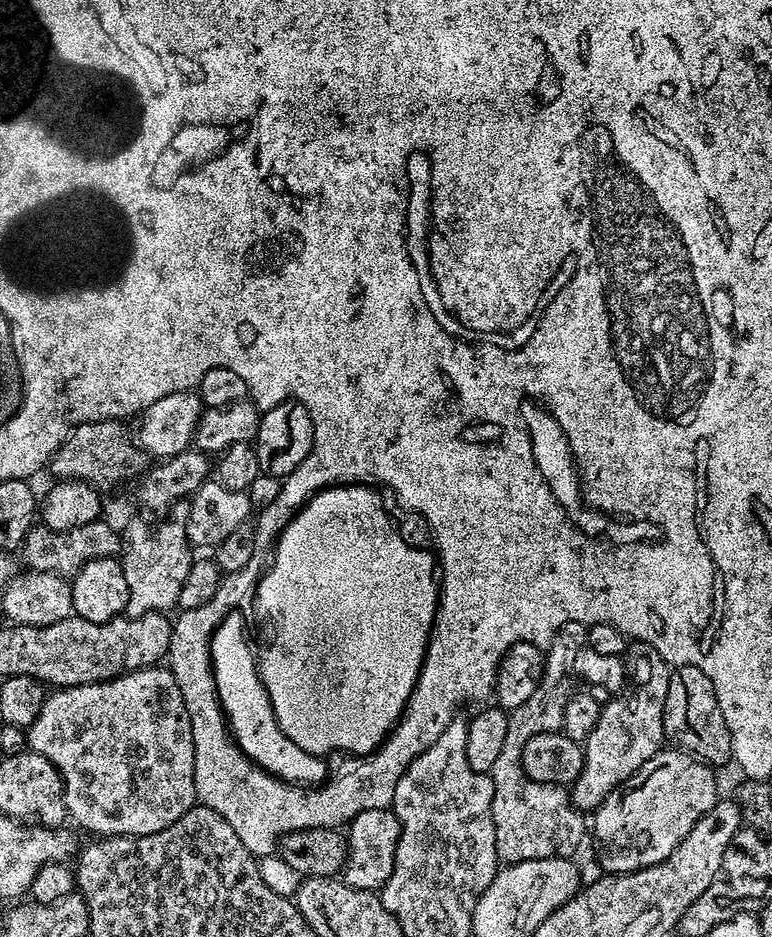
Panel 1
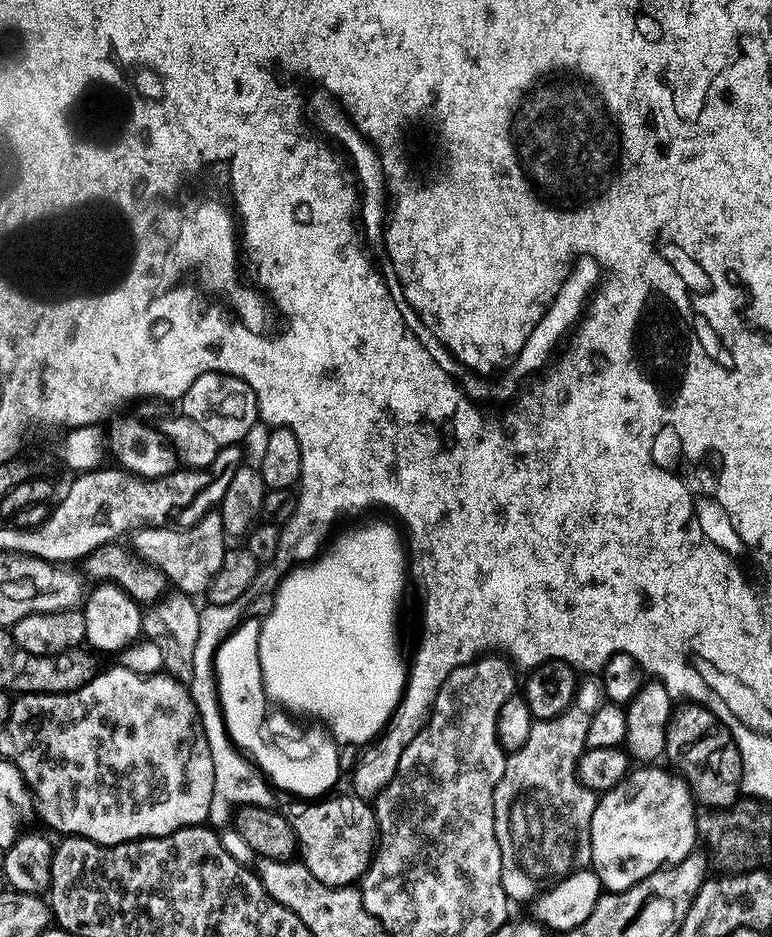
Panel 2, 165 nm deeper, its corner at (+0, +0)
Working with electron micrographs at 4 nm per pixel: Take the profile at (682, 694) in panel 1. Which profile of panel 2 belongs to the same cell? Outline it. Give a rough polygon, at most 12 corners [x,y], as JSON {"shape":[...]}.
{"shape":[[673,707],[667,763],[705,809],[742,796],[742,758],[709,708]]}

